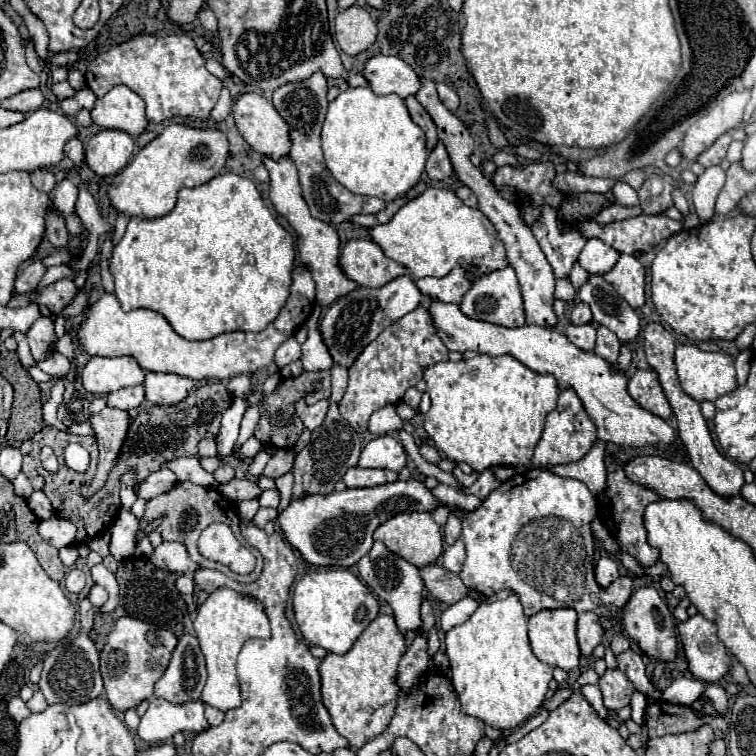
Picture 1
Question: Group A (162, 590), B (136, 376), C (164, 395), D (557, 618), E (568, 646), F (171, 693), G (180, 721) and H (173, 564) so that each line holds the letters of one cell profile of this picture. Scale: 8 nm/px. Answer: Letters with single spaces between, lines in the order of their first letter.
A
B
C
D E
F
G
H

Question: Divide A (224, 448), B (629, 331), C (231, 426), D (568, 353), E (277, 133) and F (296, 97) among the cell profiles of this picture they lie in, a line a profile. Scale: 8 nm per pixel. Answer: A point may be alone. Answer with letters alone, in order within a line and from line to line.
A C
B
D
E
F

